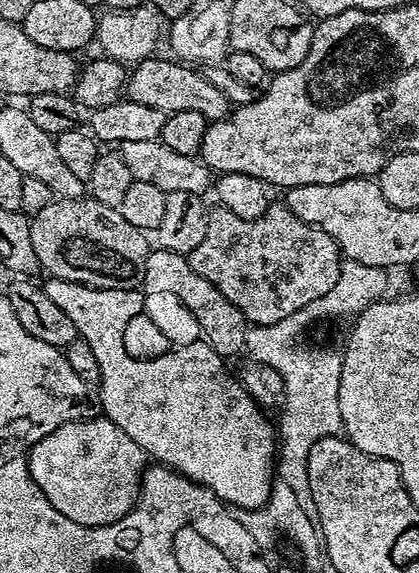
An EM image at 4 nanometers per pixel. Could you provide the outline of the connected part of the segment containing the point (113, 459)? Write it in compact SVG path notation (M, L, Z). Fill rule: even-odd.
M103 415L90 418L66 422L52 433L46 434L36 445L29 448L27 463L30 476L58 512L85 527L103 527L124 518L134 506L137 506L142 481L146 475L148 456L128 433L111 419Z

